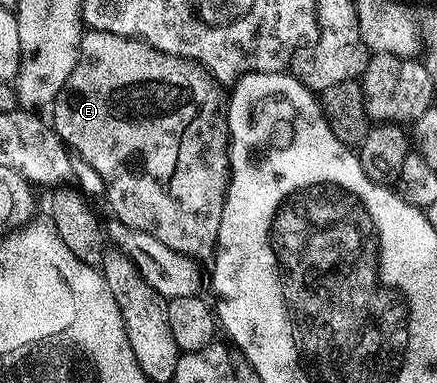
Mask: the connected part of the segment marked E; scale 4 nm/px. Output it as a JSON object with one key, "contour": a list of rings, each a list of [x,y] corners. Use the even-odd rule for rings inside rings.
{"contour":[[[87,30],[83,34],[82,39],[78,43],[78,60],[76,65],[72,69],[72,73],[68,73],[68,81],[64,81],[64,89],[60,89],[60,93],[54,98],[52,104],[52,112],[54,111],[54,119],[52,118],[52,126],[56,134],[62,138],[63,143],[67,148],[81,162],[87,163],[92,169],[100,175],[100,180],[103,181],[105,187],[104,199],[110,202],[110,207],[113,218],[120,220],[124,225],[128,225],[132,229],[140,229],[144,233],[152,233],[152,237],[156,237],[156,241],[164,241],[164,245],[168,245],[168,249],[172,249],[176,253],[181,255],[188,255],[191,257],[197,256],[197,251],[202,251],[206,247],[206,243],[210,245],[217,244],[218,234],[220,233],[220,217],[222,216],[222,210],[224,209],[224,201],[226,200],[226,180],[228,178],[228,136],[226,134],[226,120],[224,118],[224,95],[221,95],[219,84],[215,83],[197,63],[193,63],[191,59],[181,59],[175,55],[169,55],[163,51],[157,51],[147,46],[146,43],[139,42],[138,39],[124,39],[119,35],[112,35],[110,33],[104,33],[103,31],[91,31]]]}

